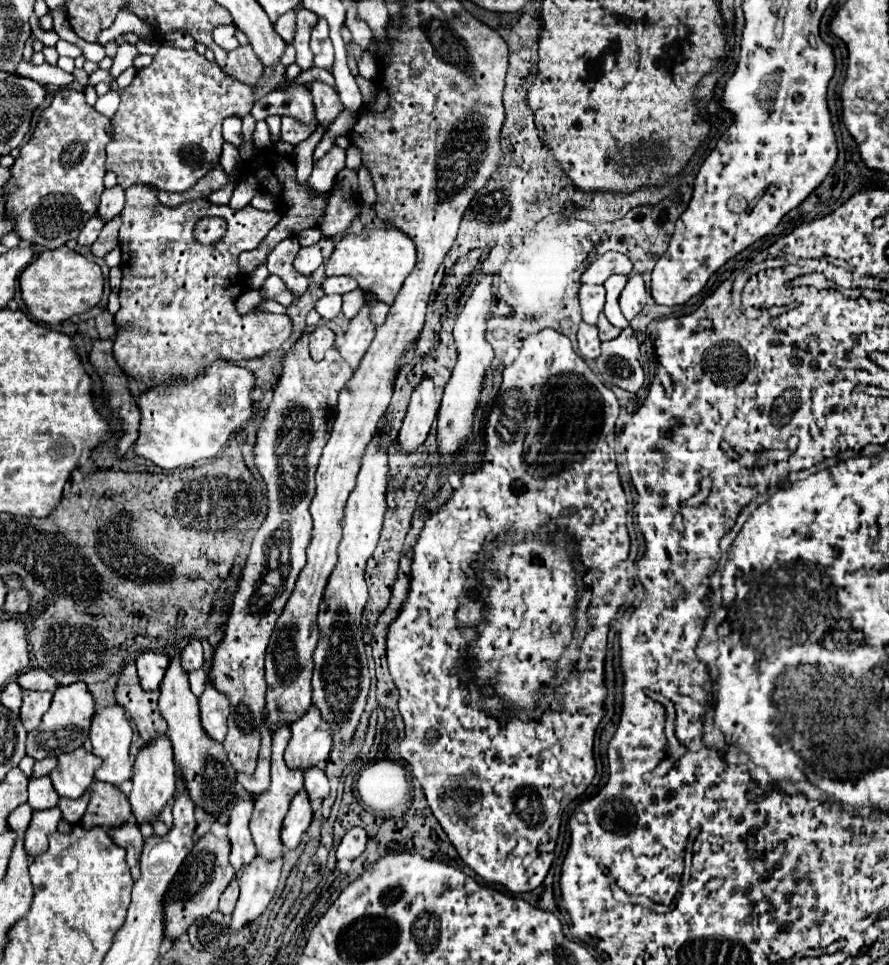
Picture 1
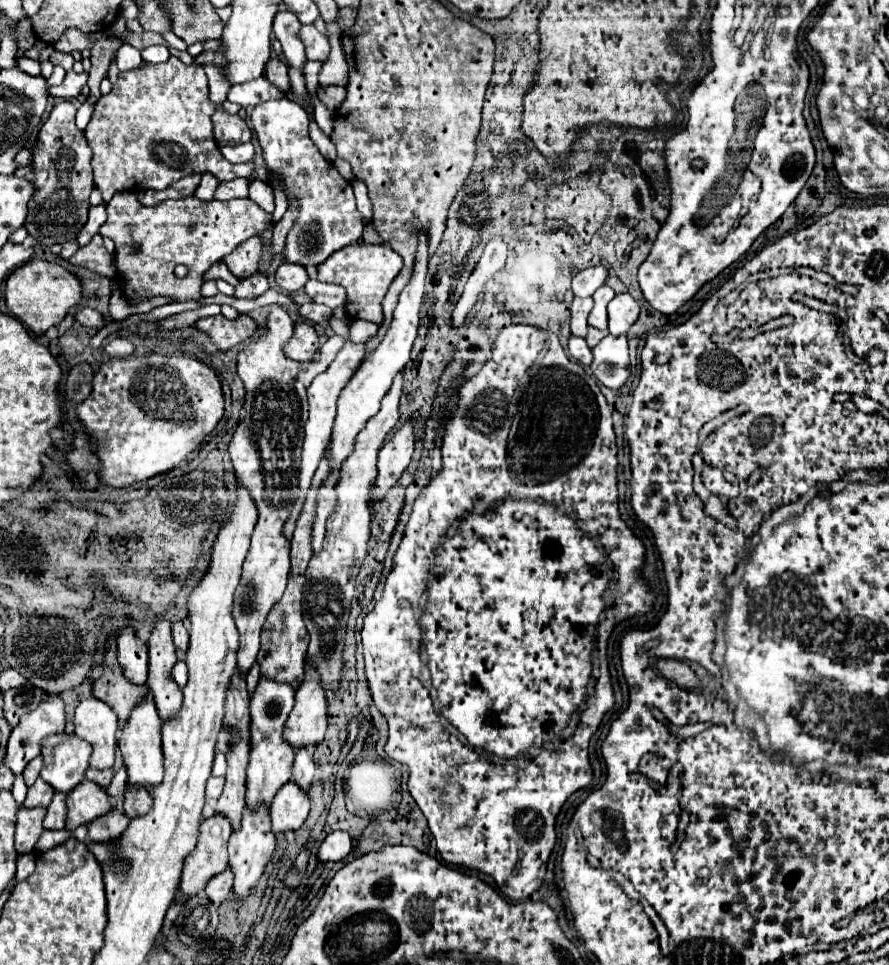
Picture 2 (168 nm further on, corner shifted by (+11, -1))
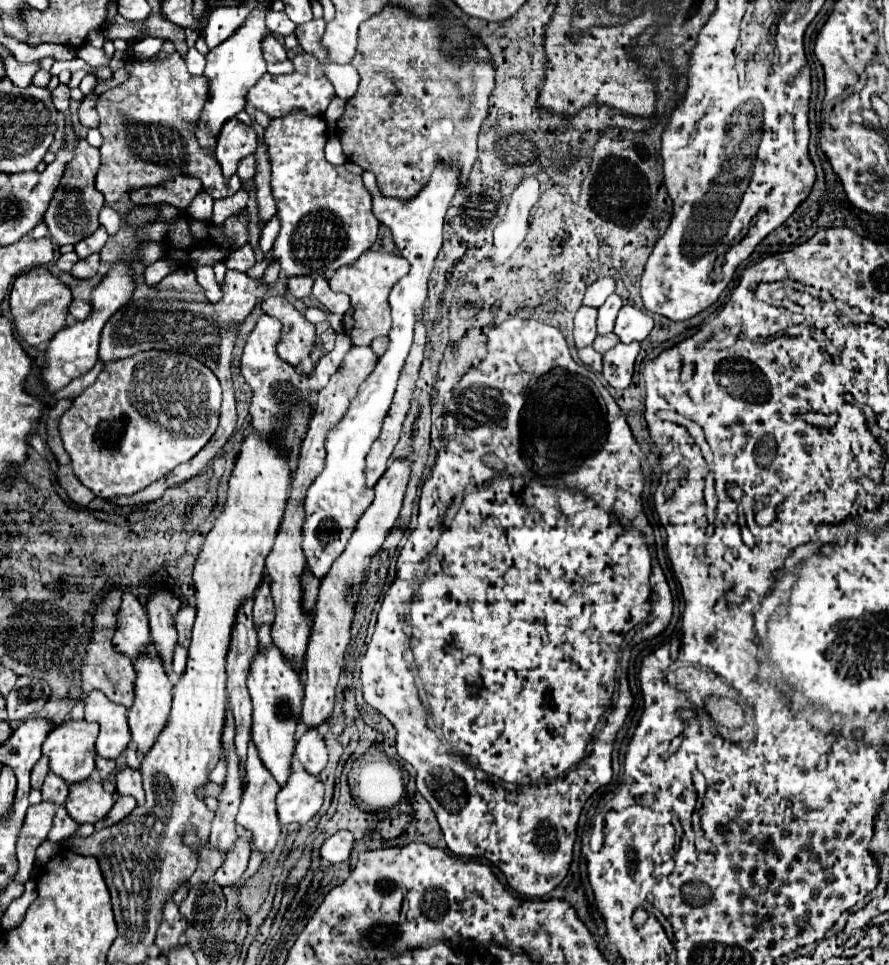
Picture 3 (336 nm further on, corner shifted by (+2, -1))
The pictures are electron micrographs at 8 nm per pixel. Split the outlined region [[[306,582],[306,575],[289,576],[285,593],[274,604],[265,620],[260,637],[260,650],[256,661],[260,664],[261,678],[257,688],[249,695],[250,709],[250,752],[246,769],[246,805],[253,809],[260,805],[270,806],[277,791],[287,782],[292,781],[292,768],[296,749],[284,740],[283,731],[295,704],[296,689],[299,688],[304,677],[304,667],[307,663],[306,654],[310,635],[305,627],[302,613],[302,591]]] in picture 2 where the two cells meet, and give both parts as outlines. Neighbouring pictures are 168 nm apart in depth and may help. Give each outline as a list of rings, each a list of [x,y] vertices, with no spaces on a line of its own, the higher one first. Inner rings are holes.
[[[306,575],[289,576],[285,593],[277,604],[274,604],[265,620],[260,637],[260,650],[256,658],[260,664],[261,677],[287,683],[294,689],[299,688],[303,680],[310,642],[310,635],[305,627],[302,613],[302,591],[305,582]]]
[[[259,678],[257,688],[249,695],[250,709],[250,752],[246,769],[246,805],[253,809],[260,805],[270,806],[277,791],[287,782],[292,781],[292,768],[296,749],[284,740],[283,731],[295,704],[296,689],[287,683],[277,682],[273,679]]]

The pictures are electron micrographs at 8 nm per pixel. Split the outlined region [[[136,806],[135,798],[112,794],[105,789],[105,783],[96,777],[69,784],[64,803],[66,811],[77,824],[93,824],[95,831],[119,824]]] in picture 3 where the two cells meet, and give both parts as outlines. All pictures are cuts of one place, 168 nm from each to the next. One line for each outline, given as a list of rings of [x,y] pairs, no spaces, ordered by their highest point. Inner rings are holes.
[[[91,777],[76,784],[69,784],[64,807],[77,824],[94,825],[110,812],[115,797],[116,793],[107,791],[103,781]]]
[[[116,795],[114,806],[112,806],[110,812],[108,812],[102,820],[98,820],[98,822],[94,823],[95,831],[110,828],[110,826],[114,826],[114,824],[119,824],[120,820],[129,816],[129,814],[136,809],[136,806],[135,798]]]

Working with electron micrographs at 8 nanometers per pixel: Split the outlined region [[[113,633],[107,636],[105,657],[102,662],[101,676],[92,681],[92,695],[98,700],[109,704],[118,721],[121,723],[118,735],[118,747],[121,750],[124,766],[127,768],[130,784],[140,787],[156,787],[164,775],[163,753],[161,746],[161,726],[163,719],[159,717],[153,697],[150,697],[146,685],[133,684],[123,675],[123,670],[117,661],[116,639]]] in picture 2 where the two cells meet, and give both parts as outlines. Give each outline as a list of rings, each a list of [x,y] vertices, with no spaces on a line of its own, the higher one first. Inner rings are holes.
[[[112,632],[107,636],[105,657],[102,662],[103,674],[92,681],[92,695],[109,704],[122,724],[129,719],[133,708],[136,708],[141,699],[146,698],[149,691],[146,685],[133,684],[123,675],[117,661],[116,639],[113,636]]]
[[[149,695],[141,699],[133,708],[129,719],[121,724],[118,735],[118,747],[121,750],[124,766],[127,768],[130,784],[140,787],[156,787],[164,775],[163,753],[161,746],[161,726],[163,719],[159,717],[153,697]]]

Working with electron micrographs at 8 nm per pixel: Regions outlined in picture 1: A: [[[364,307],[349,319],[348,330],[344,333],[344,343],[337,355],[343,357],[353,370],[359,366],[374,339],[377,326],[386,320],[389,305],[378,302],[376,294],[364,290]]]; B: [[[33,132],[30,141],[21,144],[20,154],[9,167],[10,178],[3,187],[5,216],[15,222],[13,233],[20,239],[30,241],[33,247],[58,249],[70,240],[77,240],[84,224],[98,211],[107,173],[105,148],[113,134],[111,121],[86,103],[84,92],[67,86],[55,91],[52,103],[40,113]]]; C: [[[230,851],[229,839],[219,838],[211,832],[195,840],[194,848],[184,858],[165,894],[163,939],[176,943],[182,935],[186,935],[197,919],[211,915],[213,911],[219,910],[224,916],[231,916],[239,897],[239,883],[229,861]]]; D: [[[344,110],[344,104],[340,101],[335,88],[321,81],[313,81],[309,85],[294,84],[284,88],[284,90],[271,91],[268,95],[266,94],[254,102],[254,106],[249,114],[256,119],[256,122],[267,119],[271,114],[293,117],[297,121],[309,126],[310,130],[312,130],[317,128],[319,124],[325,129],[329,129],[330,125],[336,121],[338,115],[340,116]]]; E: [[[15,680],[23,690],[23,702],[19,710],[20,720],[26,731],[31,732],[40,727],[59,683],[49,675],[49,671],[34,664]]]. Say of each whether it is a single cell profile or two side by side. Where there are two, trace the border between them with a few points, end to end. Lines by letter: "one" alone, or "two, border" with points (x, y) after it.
A: two, border (377, 302), (371, 307), (369, 312), (371, 320), (376, 326)
B: one
C: two, border (235, 878), (219, 896), (218, 909)
D: two, border (308, 85), (315, 119), (318, 124)
E: two, border (23, 690), (36, 689), (50, 690), (52, 692)

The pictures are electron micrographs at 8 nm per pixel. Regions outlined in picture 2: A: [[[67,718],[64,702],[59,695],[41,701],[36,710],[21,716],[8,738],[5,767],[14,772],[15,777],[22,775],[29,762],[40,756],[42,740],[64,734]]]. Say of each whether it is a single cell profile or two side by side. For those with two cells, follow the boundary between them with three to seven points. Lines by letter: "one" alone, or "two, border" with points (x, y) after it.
A: one

